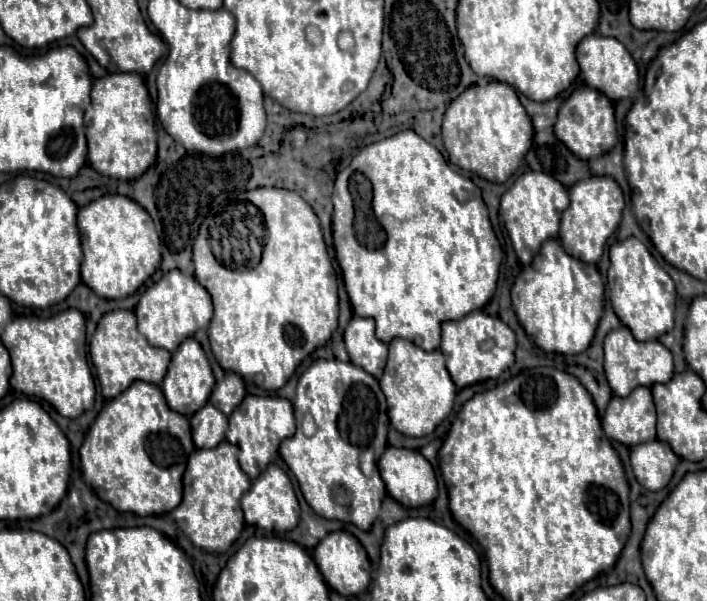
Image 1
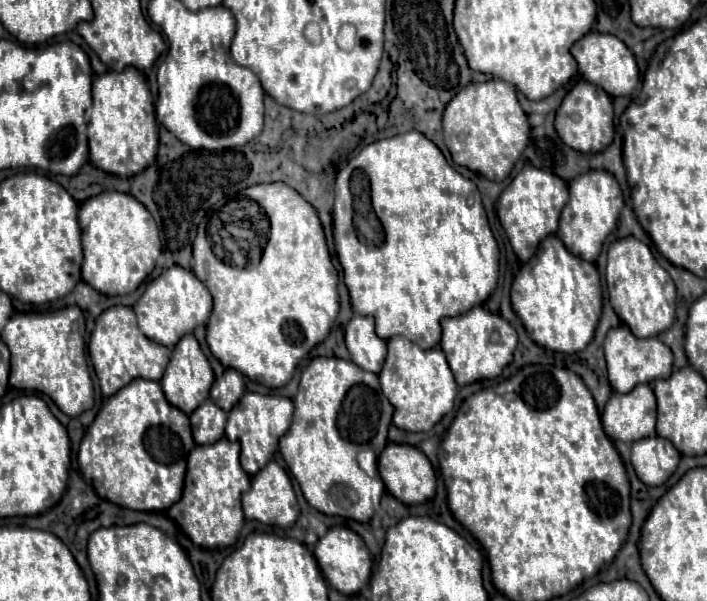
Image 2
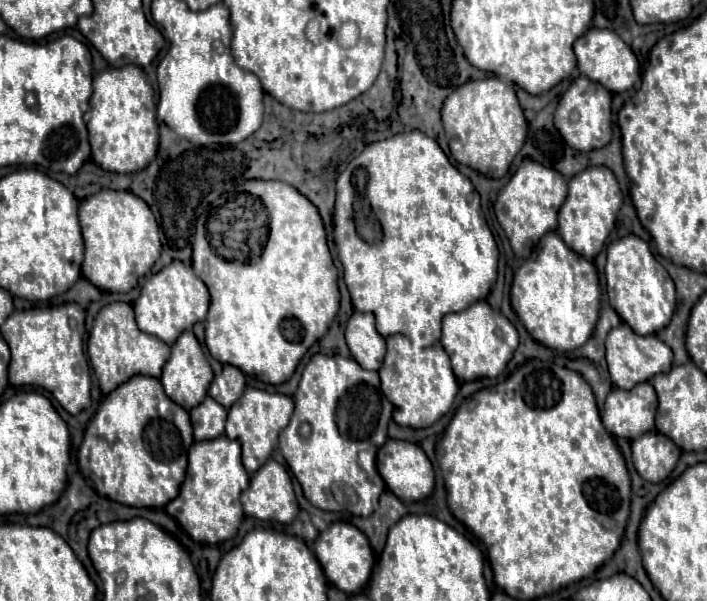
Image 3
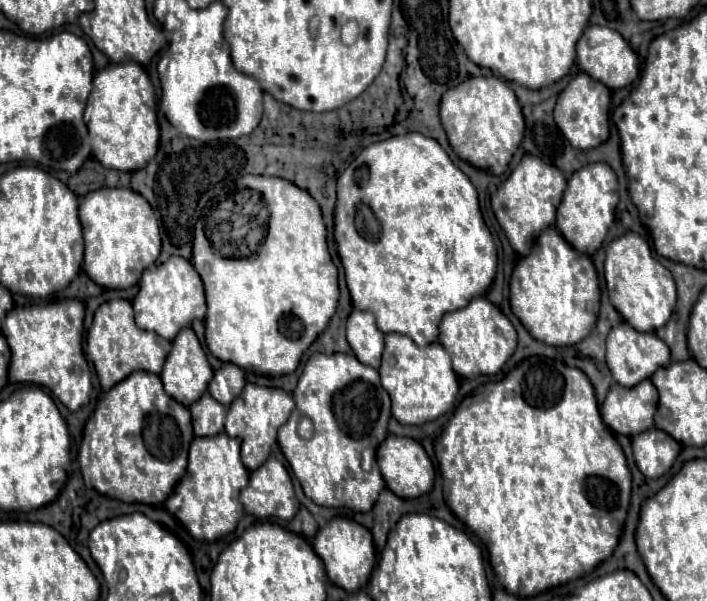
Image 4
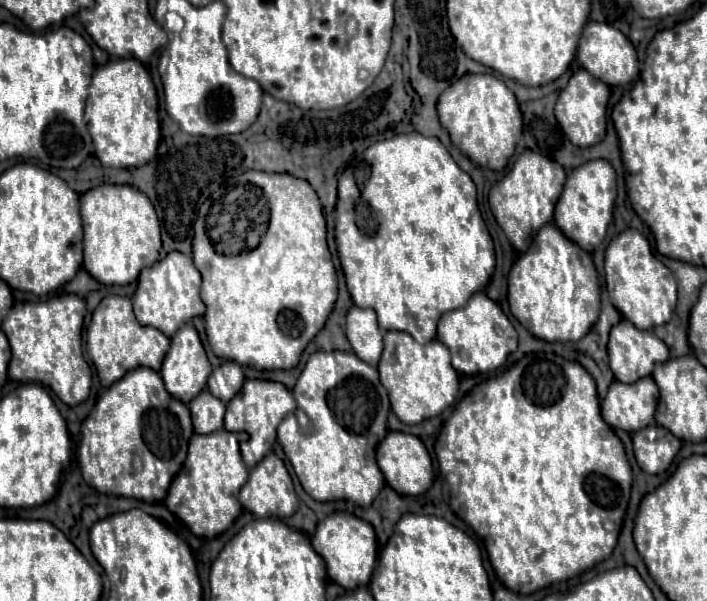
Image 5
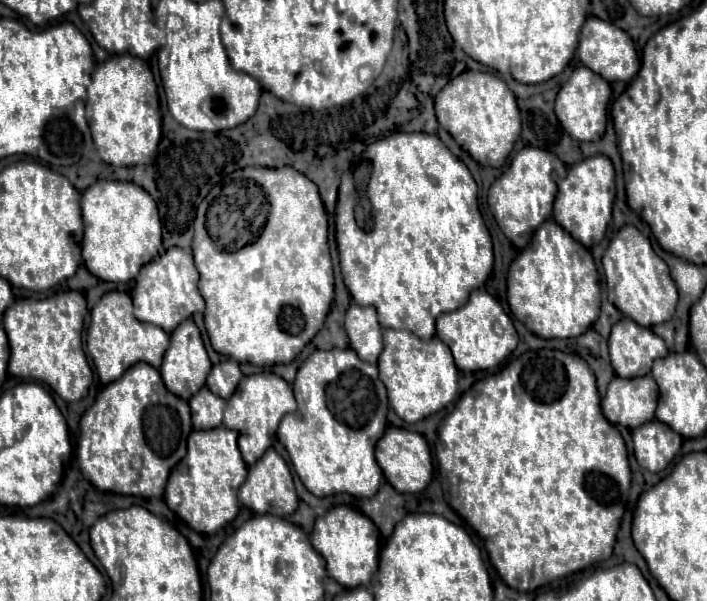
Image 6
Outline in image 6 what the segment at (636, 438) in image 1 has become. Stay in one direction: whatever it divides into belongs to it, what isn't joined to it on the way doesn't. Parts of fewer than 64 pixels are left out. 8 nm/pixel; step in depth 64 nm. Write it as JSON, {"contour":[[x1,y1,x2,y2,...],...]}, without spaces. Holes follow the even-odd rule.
{"contour":[[640,376,636,380,614,378,602,400,602,412,610,424,622,424,626,428,638,428,654,420,658,404,658,384,652,376]]}

